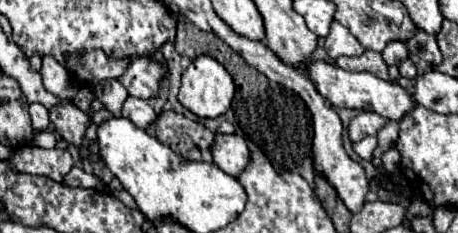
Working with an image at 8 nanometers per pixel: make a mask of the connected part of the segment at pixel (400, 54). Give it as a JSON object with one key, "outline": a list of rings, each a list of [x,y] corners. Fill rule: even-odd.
{"outline":[[[391,41],[385,49],[383,49],[383,59],[387,65],[397,65],[401,63],[403,59],[407,59],[409,51],[407,47],[401,43],[401,41]]]}

